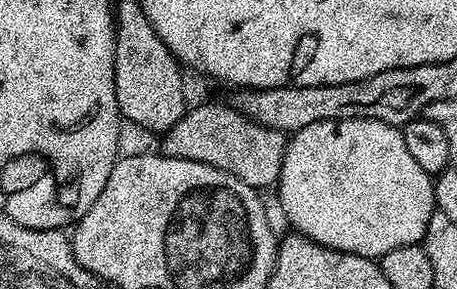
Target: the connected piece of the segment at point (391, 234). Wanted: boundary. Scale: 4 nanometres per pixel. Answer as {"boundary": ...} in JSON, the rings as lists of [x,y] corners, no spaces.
{"boundary":[[[332,119],[331,121],[319,121],[307,125],[303,129],[292,132],[285,144],[285,156],[283,157],[283,169],[277,178],[275,192],[281,198],[281,211],[289,218],[289,223],[294,232],[306,235],[311,241],[315,241],[324,247],[330,247],[336,251],[346,251],[349,255],[358,255],[377,261],[381,256],[391,253],[391,249],[399,249],[403,245],[421,243],[427,233],[427,221],[431,221],[435,204],[433,202],[433,179],[423,169],[419,169],[417,162],[407,150],[407,141],[403,141],[398,128],[387,125],[378,119]]]}

